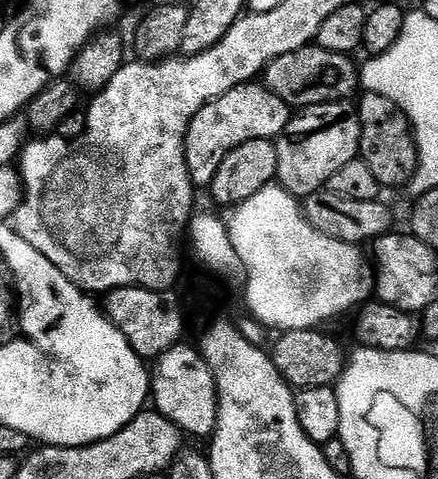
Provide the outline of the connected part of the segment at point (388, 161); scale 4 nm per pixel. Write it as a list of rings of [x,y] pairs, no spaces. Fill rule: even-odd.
[[[362,94],[361,104],[355,110],[361,122],[361,150],[359,158],[371,169],[375,181],[382,189],[405,187],[417,174],[417,143],[409,125],[409,119],[394,103],[382,95]]]

